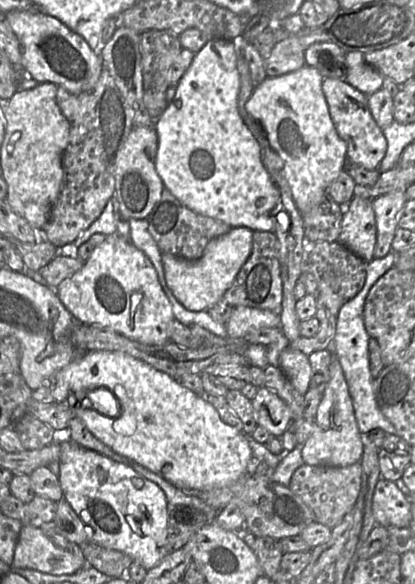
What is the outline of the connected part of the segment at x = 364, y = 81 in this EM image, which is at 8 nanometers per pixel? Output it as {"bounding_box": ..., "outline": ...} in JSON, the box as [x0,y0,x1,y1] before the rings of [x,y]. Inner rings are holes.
{"bounding_box":[345,52,384,95],"outline":[[[361,52],[346,53],[345,81],[355,89],[369,95],[382,88],[384,76],[364,59]]]}

